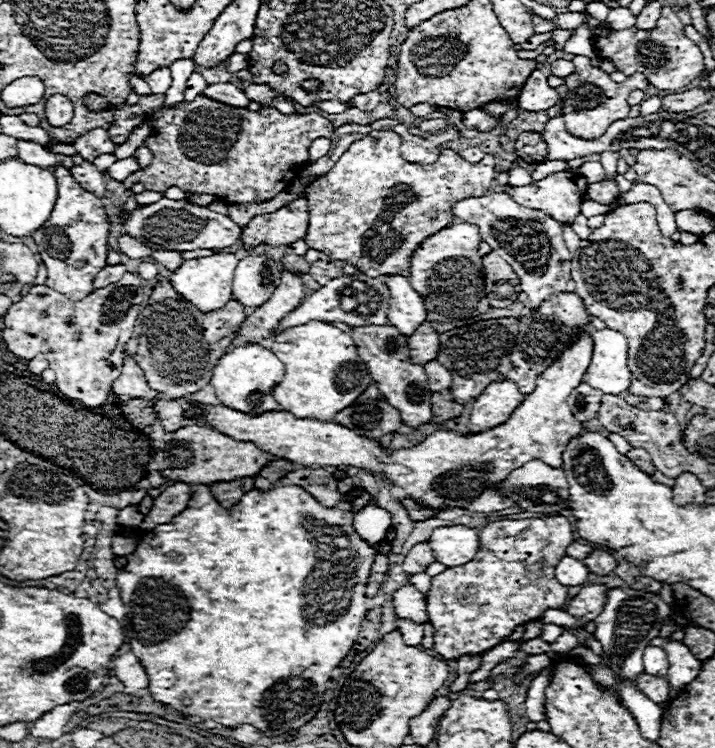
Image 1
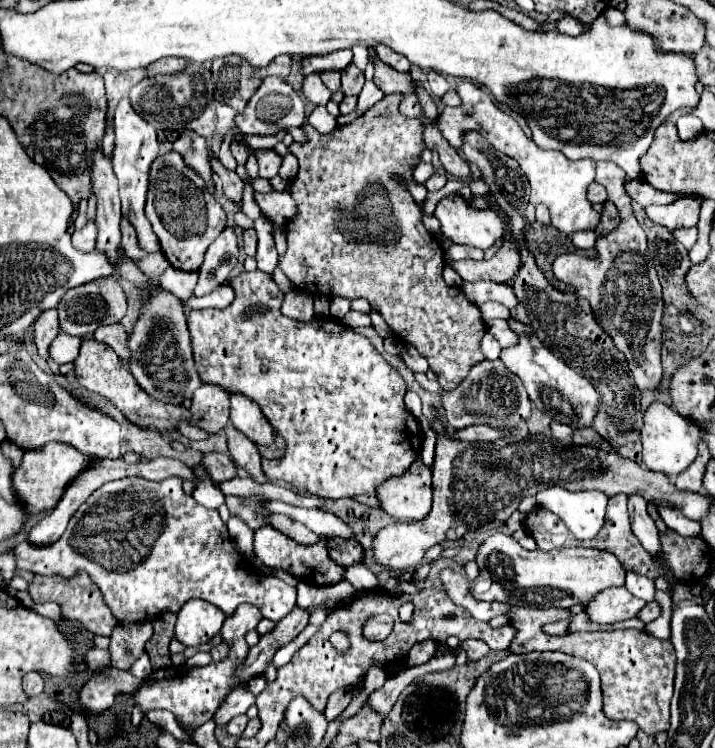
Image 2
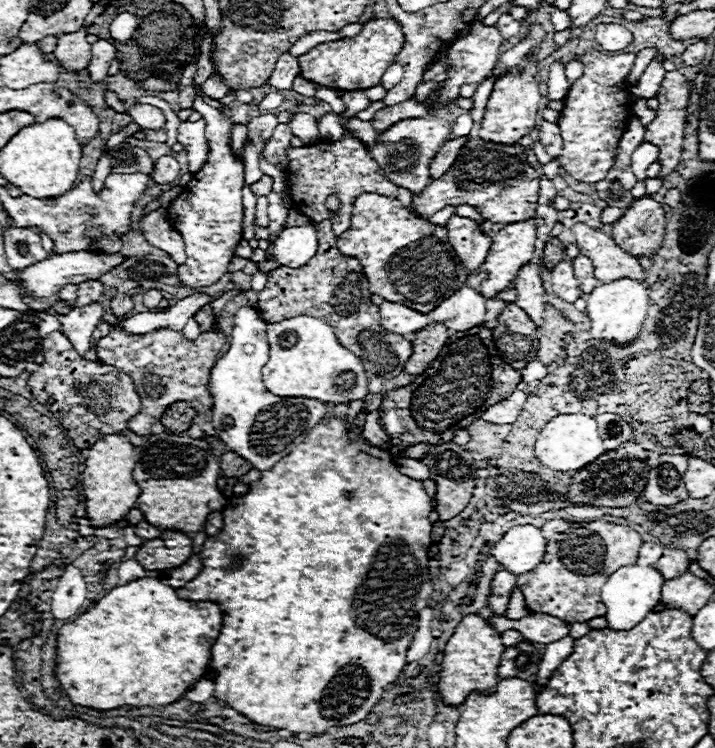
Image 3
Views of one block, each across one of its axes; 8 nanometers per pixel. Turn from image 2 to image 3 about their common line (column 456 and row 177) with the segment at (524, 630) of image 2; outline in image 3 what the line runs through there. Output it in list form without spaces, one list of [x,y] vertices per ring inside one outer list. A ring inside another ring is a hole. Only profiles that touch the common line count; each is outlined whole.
[[[594,48],[586,50],[586,54],[578,56],[584,64],[582,76],[570,86],[568,96],[564,98],[564,108],[558,118],[560,136],[564,142],[564,150],[558,156],[562,168],[568,176],[578,182],[600,182],[608,170],[614,166],[618,142],[626,130],[626,124],[632,120],[634,98],[626,88],[626,76],[632,70],[636,60],[634,52],[622,52],[614,56],[606,56]]]

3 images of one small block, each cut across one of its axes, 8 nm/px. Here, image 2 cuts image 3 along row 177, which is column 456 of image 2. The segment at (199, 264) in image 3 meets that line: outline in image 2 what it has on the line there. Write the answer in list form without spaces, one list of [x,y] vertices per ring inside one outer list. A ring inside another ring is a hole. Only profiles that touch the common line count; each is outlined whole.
[[[448,194],[438,202],[434,216],[440,220],[442,234],[454,244],[490,248],[502,236],[502,220],[492,210],[476,210],[458,194]]]

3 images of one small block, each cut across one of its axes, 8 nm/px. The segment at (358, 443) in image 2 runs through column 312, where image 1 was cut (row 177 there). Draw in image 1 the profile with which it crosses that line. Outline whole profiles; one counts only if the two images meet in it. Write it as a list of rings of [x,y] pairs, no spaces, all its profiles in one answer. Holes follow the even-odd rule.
[[[374,130],[370,132],[366,138],[362,138],[360,142],[354,142],[346,152],[344,156],[336,162],[336,166],[332,166],[330,172],[326,172],[324,176],[316,178],[312,182],[312,186],[308,186],[306,190],[306,198],[308,198],[308,206],[310,206],[310,226],[308,226],[308,234],[306,234],[306,244],[314,250],[320,250],[320,252],[326,252],[332,260],[344,260],[352,266],[356,266],[362,274],[366,276],[382,276],[382,274],[404,274],[404,272],[410,272],[410,258],[414,254],[414,250],[418,248],[420,242],[424,242],[428,236],[436,234],[438,230],[450,226],[454,222],[454,214],[452,214],[452,206],[464,198],[478,198],[478,196],[484,196],[490,186],[494,182],[494,158],[492,156],[484,156],[480,162],[476,164],[470,164],[466,160],[462,160],[454,150],[446,148],[438,162],[430,164],[430,166],[420,166],[420,164],[410,164],[406,162],[402,156],[400,156],[400,138],[394,134],[394,132],[384,132],[384,130]]]

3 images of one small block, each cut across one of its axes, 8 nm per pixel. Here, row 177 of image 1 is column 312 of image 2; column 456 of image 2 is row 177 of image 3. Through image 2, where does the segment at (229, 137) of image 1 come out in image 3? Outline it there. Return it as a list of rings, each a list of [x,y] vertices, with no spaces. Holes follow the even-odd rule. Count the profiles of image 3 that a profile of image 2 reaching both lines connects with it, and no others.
[[[346,132],[340,142],[318,142],[314,146],[302,146],[302,148],[288,148],[288,190],[292,194],[292,206],[294,210],[304,212],[312,222],[332,220],[334,234],[340,236],[350,228],[350,216],[352,216],[352,202],[362,192],[376,192],[384,194],[388,198],[398,198],[398,186],[388,182],[384,178],[384,172],[368,158],[364,144],[352,134]],[[330,194],[338,194],[342,200],[342,208],[338,214],[330,214],[324,208],[324,200]]]

